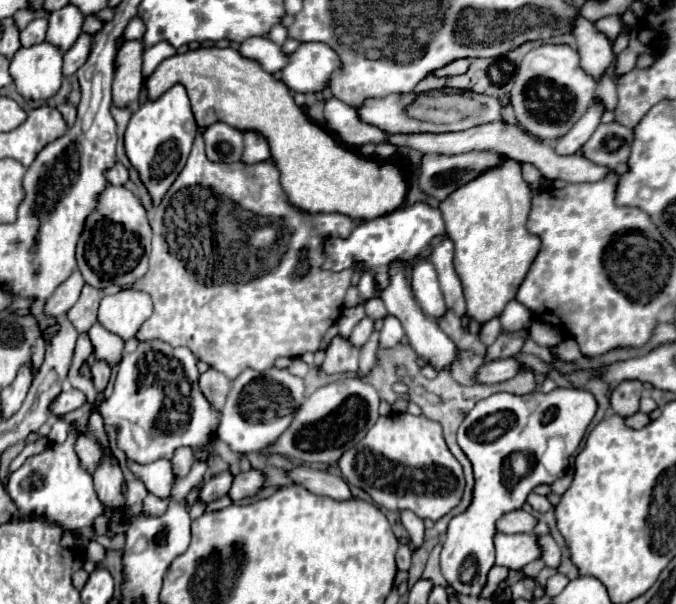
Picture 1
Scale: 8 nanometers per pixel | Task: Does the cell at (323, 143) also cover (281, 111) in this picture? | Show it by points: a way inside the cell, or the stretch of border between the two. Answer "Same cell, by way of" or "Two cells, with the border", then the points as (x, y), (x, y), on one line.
Same cell, by way of (298, 131)

